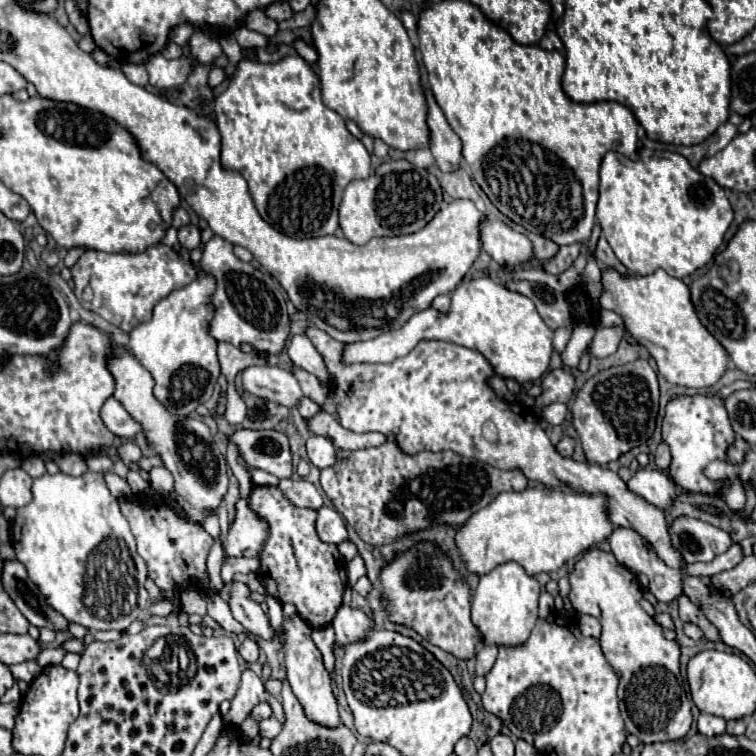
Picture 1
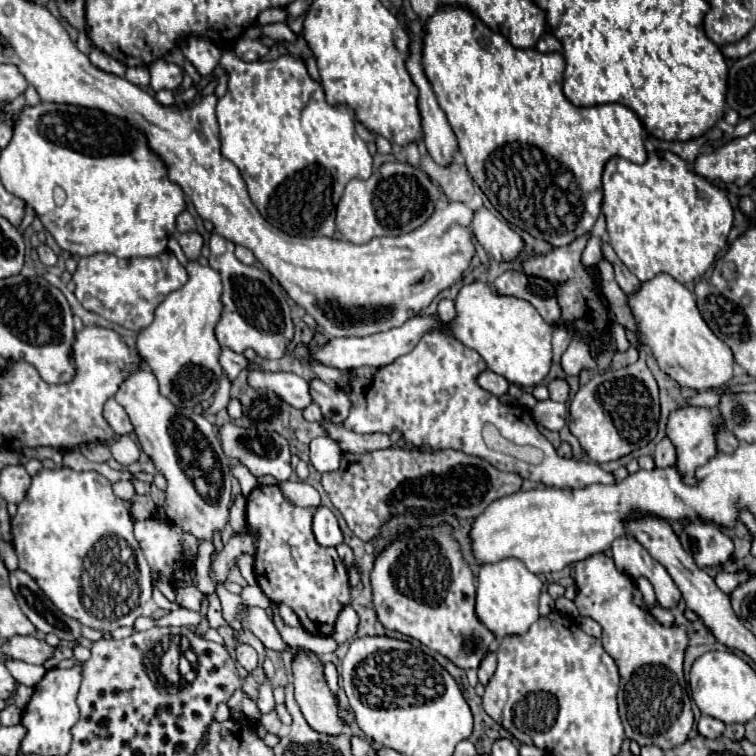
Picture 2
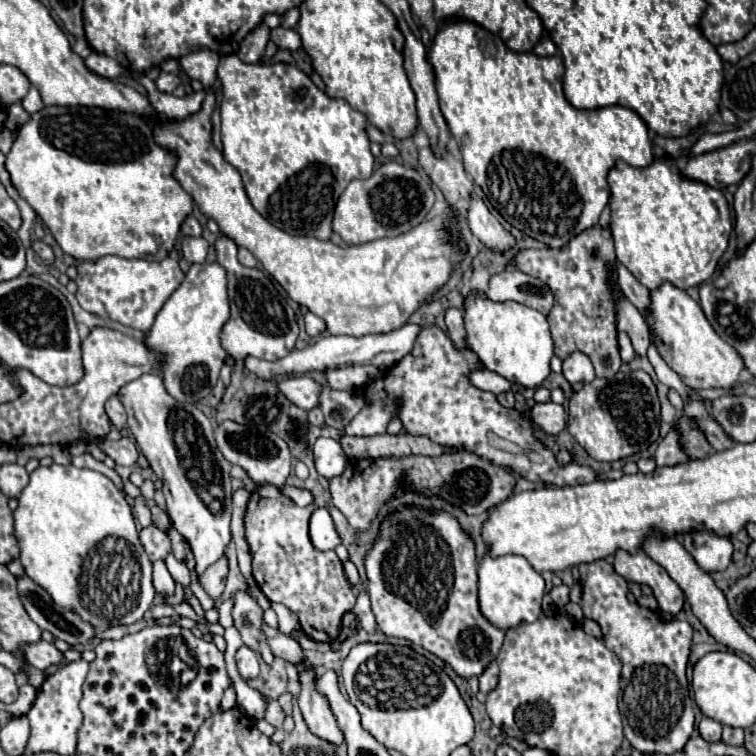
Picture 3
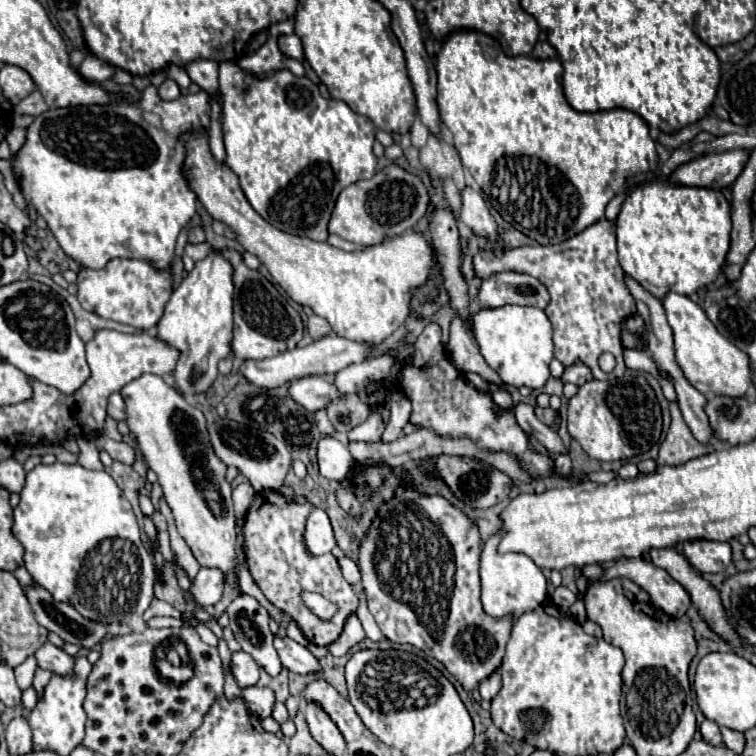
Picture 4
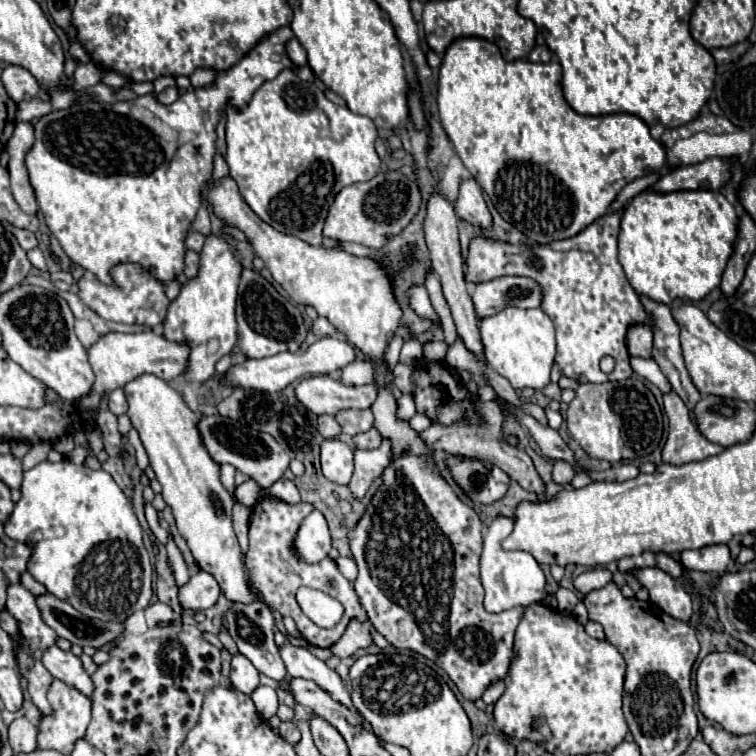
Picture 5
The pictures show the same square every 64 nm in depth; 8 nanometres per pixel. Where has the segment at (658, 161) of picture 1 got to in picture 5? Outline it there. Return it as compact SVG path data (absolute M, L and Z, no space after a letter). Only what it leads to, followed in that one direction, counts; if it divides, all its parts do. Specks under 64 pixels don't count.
M640 192L626 204L618 238L618 258L630 286L636 290L638 296L648 296L650 300L656 300L658 304L666 306L670 306L676 298L688 302L704 300L714 288L718 288L724 264L728 264L728 256L732 256L732 240L736 240L736 216L738 212L734 204L730 204L720 192Z

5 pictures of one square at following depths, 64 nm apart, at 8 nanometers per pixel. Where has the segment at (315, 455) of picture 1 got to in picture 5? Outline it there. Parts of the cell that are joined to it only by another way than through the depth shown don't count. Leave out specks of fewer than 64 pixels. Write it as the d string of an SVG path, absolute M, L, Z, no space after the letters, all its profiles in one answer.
M330 438L322 442L322 452L320 452L320 460L322 460L322 474L340 486L346 486L352 478L354 472L354 462L352 462L352 450L350 446L346 446L344 442L340 442L338 438Z

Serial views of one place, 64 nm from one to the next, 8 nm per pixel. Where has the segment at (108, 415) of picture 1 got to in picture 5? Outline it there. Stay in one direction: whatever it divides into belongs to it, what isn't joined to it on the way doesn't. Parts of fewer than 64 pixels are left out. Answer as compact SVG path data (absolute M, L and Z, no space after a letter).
M118 388L110 392L110 402L108 402L108 406L110 406L112 414L116 414L116 416L120 416L120 414L127 412L128 403L122 388Z

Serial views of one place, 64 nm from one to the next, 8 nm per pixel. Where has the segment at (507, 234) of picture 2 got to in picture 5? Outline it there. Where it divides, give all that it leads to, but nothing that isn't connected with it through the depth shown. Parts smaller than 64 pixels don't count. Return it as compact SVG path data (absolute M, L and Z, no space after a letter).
M474 178L460 182L460 192L456 198L456 216L476 226L490 226L492 222L482 188Z

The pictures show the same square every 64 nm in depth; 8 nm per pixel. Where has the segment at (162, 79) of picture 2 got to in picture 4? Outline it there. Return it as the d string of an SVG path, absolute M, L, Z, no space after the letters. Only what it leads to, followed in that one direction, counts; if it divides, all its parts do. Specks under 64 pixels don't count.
M166 80L160 88L158 88L158 94L162 100L176 100L180 96L180 88L174 80Z

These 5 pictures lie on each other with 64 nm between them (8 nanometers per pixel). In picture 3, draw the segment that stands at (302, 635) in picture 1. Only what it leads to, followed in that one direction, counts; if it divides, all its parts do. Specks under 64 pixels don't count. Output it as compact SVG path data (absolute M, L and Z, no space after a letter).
M304 670L300 674L300 682L302 682L302 692L300 692L298 704L310 732L320 736L322 740L328 740L330 744L342 744L344 734L340 732L336 718L332 716L328 700L316 692L314 674L310 670Z

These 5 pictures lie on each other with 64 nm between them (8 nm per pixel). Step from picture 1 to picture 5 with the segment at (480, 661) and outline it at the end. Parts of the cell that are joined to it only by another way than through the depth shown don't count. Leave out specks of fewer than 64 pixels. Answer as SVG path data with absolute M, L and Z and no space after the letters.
M496 682L496 684L488 686L488 690L484 692L482 700L484 700L486 704L494 704L502 694L504 694L504 682Z

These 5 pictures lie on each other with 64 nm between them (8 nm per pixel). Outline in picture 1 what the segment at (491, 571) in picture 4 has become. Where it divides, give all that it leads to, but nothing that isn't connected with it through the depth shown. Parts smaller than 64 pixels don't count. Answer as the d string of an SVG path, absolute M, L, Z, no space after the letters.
M516 562L500 564L492 572L484 574L472 598L472 622L482 632L484 644L516 646L526 642L534 622L538 620L538 596L538 580L526 574L524 568L520 568Z

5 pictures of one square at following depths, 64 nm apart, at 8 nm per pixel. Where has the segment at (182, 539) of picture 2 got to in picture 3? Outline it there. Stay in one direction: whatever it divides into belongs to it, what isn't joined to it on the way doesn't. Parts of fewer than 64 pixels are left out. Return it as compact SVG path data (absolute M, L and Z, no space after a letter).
M156 526L150 528L142 528L140 530L140 542L146 550L146 554L150 556L152 562L156 560L164 560L164 556L170 552L170 538L166 532L158 530Z

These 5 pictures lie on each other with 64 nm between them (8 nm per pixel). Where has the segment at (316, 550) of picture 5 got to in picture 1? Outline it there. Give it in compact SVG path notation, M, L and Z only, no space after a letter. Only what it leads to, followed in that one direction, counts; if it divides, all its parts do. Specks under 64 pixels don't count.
M322 506L318 510L318 536L320 540L324 540L326 544L340 544L346 540L346 524L342 520L342 516L328 506Z

